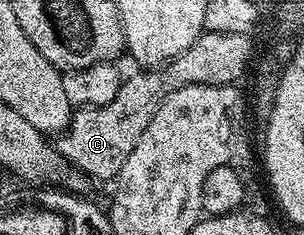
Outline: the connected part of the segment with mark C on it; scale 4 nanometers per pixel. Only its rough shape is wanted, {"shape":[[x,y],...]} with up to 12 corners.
{"shape":[[203,31],[112,102],[79,108],[56,147],[87,177],[117,177],[152,114],[189,84],[237,85],[250,36]]}

